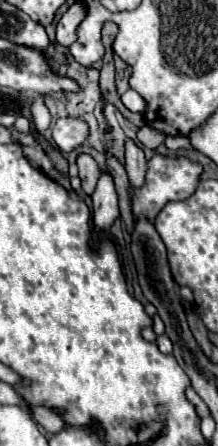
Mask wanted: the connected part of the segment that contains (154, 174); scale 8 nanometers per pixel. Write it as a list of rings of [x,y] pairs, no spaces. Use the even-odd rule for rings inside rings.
[[[154,156],[148,162],[148,176],[146,176],[146,184],[144,188],[132,190],[132,210],[134,216],[148,216],[150,220],[154,220],[156,212],[160,212],[160,208],[168,202],[168,200],[186,200],[188,196],[192,196],[192,192],[196,192],[198,180],[200,180],[200,172],[202,166],[194,164],[186,158],[164,158],[164,156]]]

